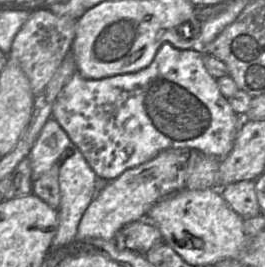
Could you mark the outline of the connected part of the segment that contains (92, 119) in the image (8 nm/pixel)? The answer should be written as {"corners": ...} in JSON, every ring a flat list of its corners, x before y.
{"corners":[[164,43,158,49,153,61,146,68,136,73,115,75,103,79,86,79,75,72,69,82,59,93,52,110,54,118,71,141,78,147,86,161,99,179,112,181,125,170,136,167,158,155,161,151,168,149,190,149,212,156,218,160,225,158,233,149,239,128,244,121,243,117,234,112,228,100,221,94,216,79,213,78,204,66,203,53,194,49,180,50,169,43]]}

